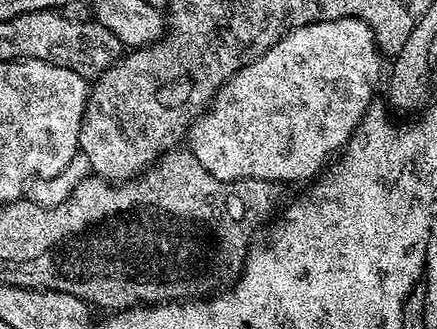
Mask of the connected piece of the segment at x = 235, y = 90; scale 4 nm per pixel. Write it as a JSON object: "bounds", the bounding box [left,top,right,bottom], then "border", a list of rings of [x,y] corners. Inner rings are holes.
{"bounds":[186,19,382,185],"border":[[[335,19],[334,21],[302,25],[298,29],[294,29],[289,35],[283,35],[273,47],[266,49],[266,53],[262,53],[262,57],[250,61],[250,65],[246,65],[238,73],[234,73],[234,77],[230,77],[222,84],[212,102],[208,104],[207,111],[197,118],[188,130],[186,137],[193,158],[198,160],[199,164],[206,169],[206,173],[227,183],[237,183],[240,179],[261,179],[262,181],[287,185],[287,183],[300,182],[303,184],[305,181],[315,179],[321,171],[327,168],[330,160],[339,156],[340,152],[343,151],[348,139],[355,133],[356,127],[362,121],[362,117],[368,108],[373,106],[375,99],[372,98],[376,95],[376,86],[379,83],[381,86],[382,83],[380,59],[382,60],[382,52],[379,45],[376,44],[374,33],[360,19]]]}

